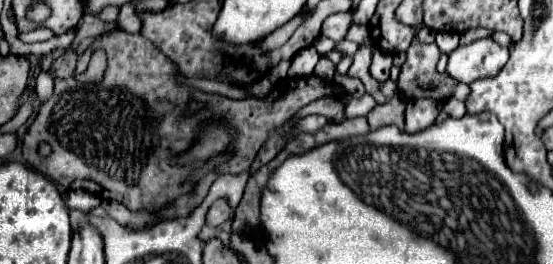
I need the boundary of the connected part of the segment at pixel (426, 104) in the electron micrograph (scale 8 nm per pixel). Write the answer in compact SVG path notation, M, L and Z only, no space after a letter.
M418 98L408 101L405 110L405 131L414 134L436 122L438 112L442 110L440 102L430 98Z

